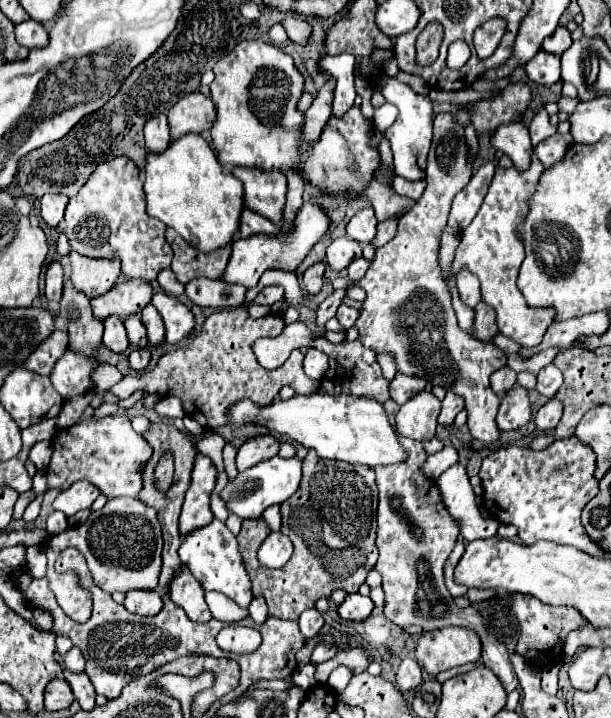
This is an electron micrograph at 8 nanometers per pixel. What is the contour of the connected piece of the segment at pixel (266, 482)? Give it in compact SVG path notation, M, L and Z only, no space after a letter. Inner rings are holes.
M273 457L257 463L257 467L251 467L249 471L239 473L235 481L229 481L225 485L225 489L221 491L221 497L225 499L227 509L231 513L243 519L257 519L267 507L281 505L285 499L289 499L299 489L299 481L301 481L301 461L297 457L293 459Z

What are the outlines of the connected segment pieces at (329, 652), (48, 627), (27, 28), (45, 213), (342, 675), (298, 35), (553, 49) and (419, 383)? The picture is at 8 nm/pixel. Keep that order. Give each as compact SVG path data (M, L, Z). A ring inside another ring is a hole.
M321 645L321 647L315 647L315 651L313 651L313 655L311 655L311 663L323 663L323 661L327 661L327 659L333 659L333 655L337 655L337 651L339 649L327 649L325 645Z
M34 609L34 618L36 624L46 632L50 632L53 628L53 618L50 613L42 609Z
M33 19L23 21L19 25L15 25L15 37L19 41L19 45L27 47L27 49L41 49L47 47L49 43L49 33L45 31L45 27Z
M43 195L41 197L41 217L45 219L47 225L51 227L59 225L59 221L63 219L67 201L69 201L67 195Z
M341 665L341 667L335 667L333 671L331 671L331 675L329 675L329 685L335 689L335 691L343 691L345 687L347 687L347 683L349 683L349 679L353 677L353 673L345 667L345 665Z
M287 17L281 21L289 39L291 41L297 41L297 43L307 43L309 39L309 33L311 33L311 25L299 17ZM299 21L299 23L297 23Z
M559 25L559 27L555 29L555 33L553 33L553 35L549 35L549 37L543 41L543 49L545 49L545 51L549 51L549 53L561 55L561 53L569 47L569 43L571 43L571 41L573 41L573 39L571 39L571 31L569 31L567 27Z
M397 373L395 379L391 381L391 387L389 387L391 389L391 399L397 405L403 405L403 403L407 403L407 399L411 399L413 395L417 395L423 387L425 387L423 379L407 377L403 373Z

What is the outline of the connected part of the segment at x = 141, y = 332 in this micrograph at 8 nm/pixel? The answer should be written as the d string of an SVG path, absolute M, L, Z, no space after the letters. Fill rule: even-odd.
M129 315L125 319L125 329L127 329L127 337L129 337L129 343L133 347L147 347L149 341L147 341L147 333L145 333L145 325L141 323L139 315Z

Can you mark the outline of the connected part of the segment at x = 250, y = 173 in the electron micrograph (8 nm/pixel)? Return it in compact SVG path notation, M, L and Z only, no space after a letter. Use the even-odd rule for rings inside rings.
M235 167L233 175L243 183L245 207L279 225L287 203L287 177L281 171L267 173L249 167Z

